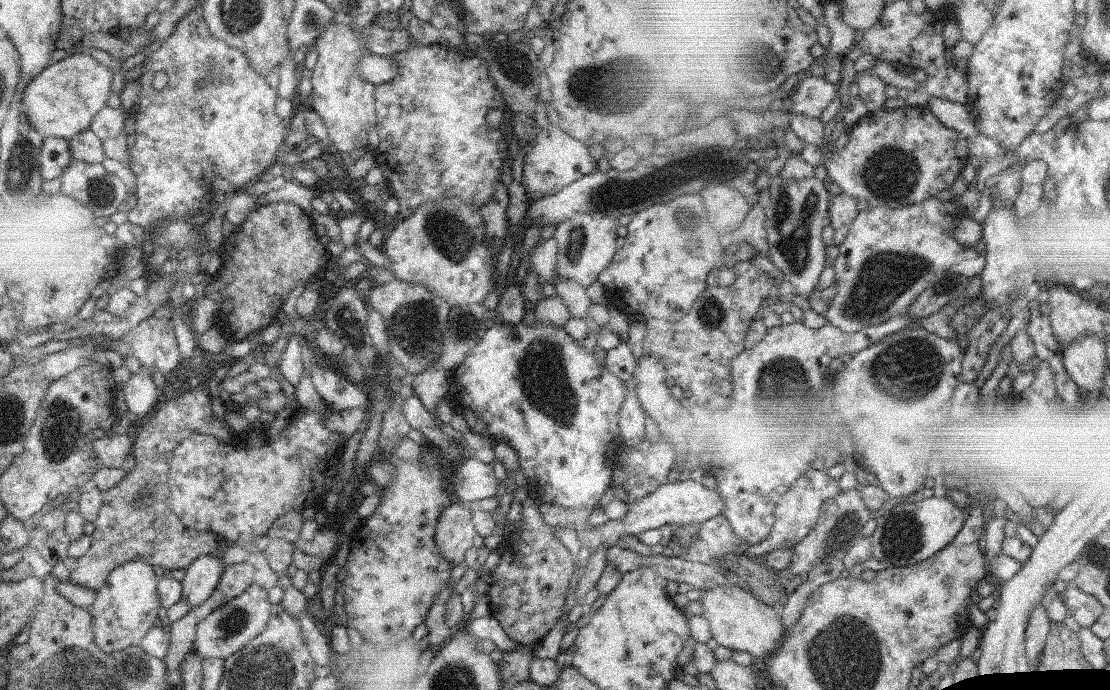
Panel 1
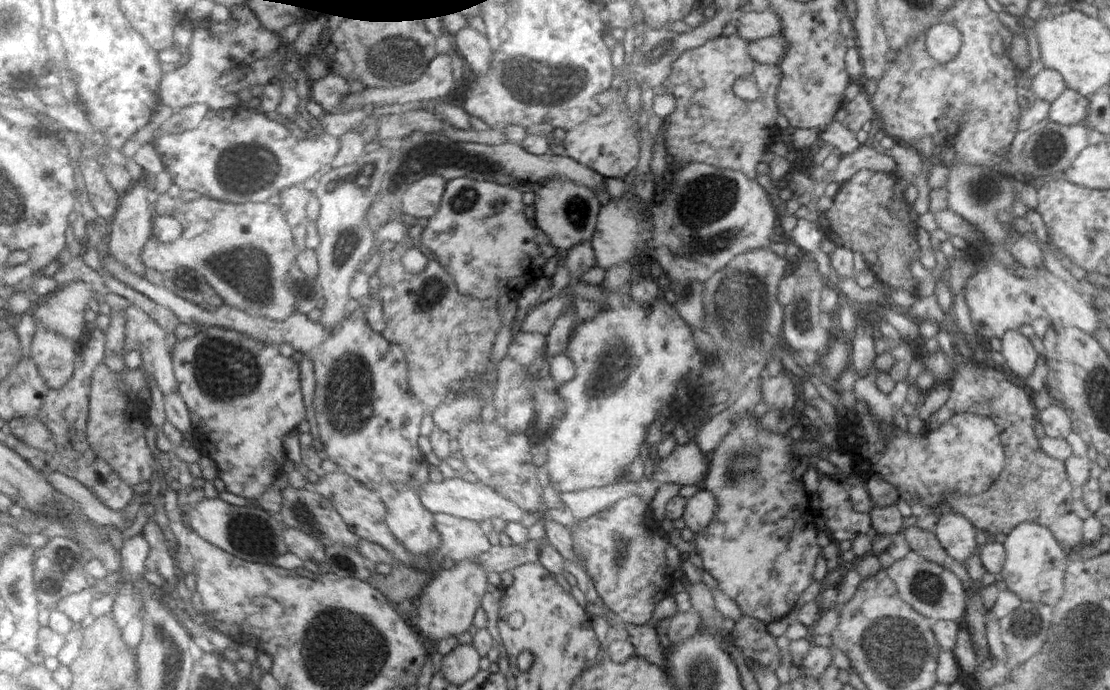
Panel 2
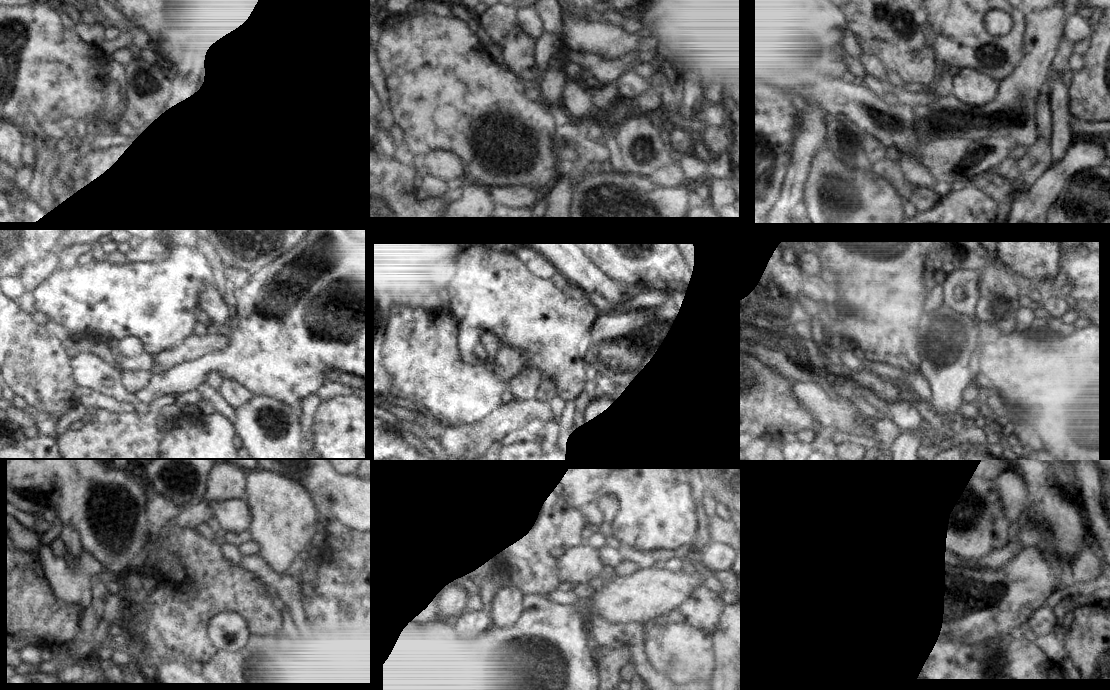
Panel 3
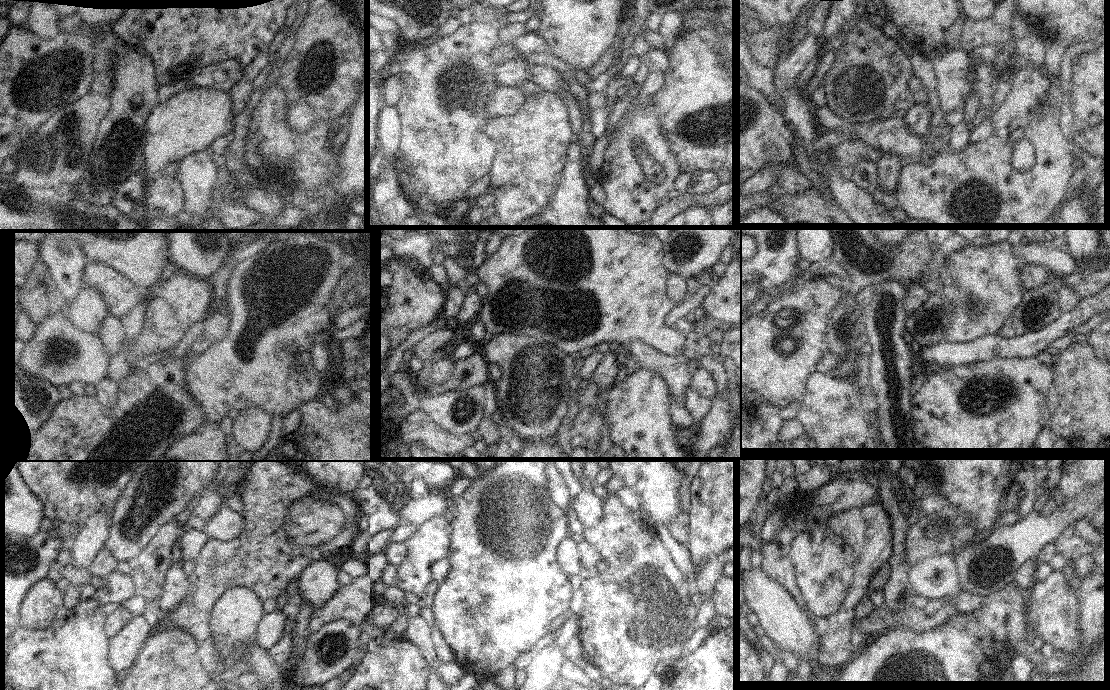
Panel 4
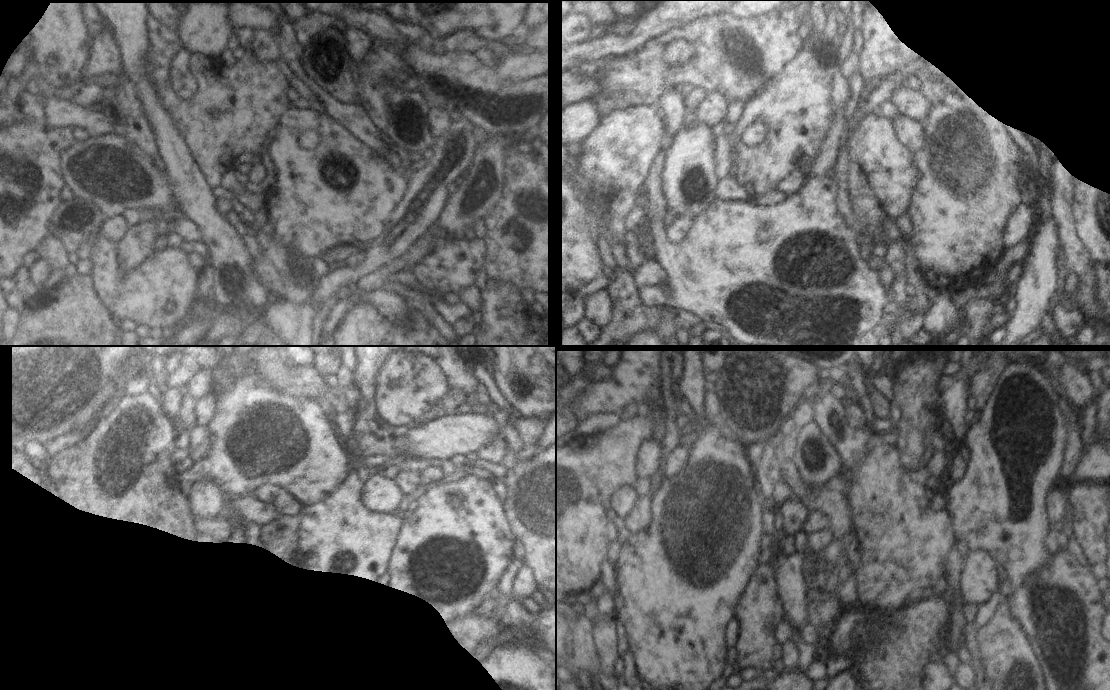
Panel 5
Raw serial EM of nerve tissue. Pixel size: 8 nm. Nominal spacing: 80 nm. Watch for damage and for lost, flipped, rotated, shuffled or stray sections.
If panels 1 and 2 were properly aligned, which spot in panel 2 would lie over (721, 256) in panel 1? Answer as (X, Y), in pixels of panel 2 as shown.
(420, 240)

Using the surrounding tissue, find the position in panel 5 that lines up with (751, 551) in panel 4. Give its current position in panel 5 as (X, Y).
(481, 409)

